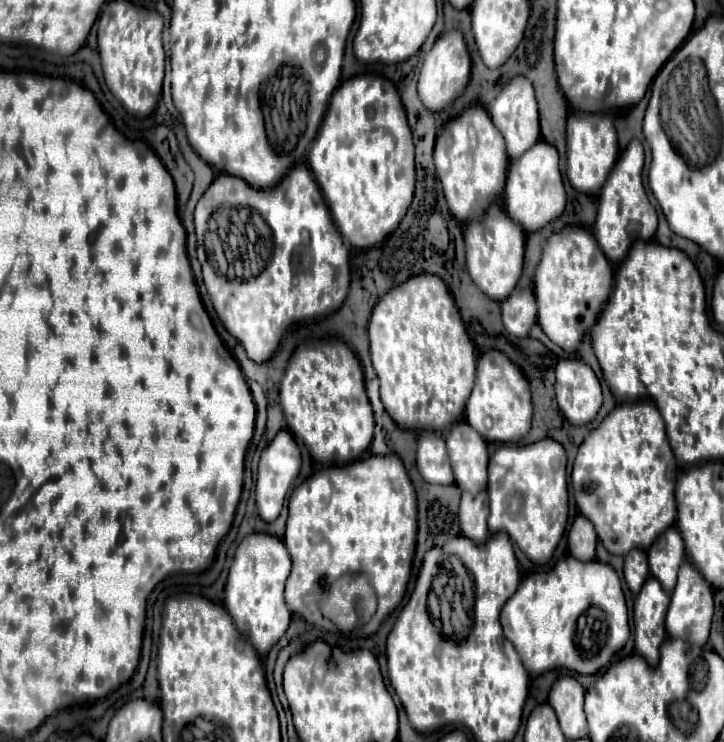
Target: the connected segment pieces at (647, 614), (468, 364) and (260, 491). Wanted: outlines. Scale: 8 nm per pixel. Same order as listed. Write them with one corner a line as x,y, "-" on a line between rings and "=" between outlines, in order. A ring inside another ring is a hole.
655,577
645,581
645,587
635,599
635,651
655,667
659,663
659,645
665,641
665,611
669,607
669,593
=
421,273
393,287
393,291
387,291
373,309
369,321
369,341
373,367
381,383
381,401
385,403
389,415
393,415
393,421
399,423
399,427
441,431
463,417
469,391
473,389
477,351
465,331
459,309
455,307
455,301
441,277
=
281,429
275,439
261,451
261,459
259,459
259,469
257,469
257,485
255,485
255,499
257,499
257,509
261,519
265,521
275,521
281,513
283,501
287,497
287,491
291,487
291,483
295,481
295,477
299,475
299,467
301,467
301,453
299,447
293,439
293,435
287,429

